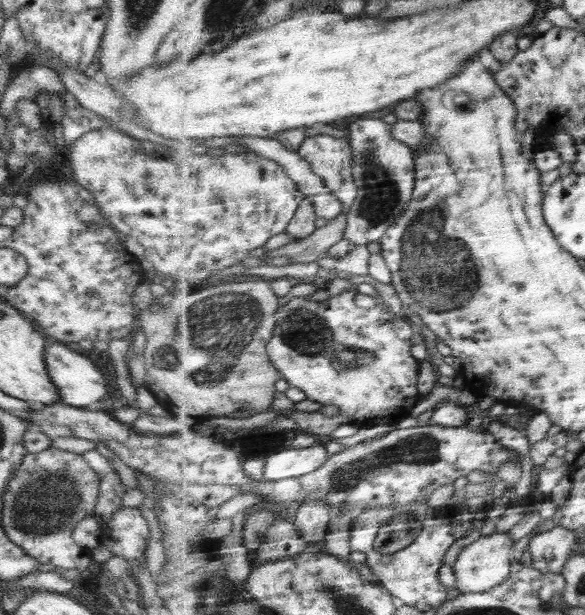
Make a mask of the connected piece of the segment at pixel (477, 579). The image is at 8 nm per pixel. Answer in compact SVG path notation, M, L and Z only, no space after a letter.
M495 532L467 546L453 566L457 576L457 584L454 586L456 594L485 592L509 580L512 575L514 548L515 540L510 532Z

